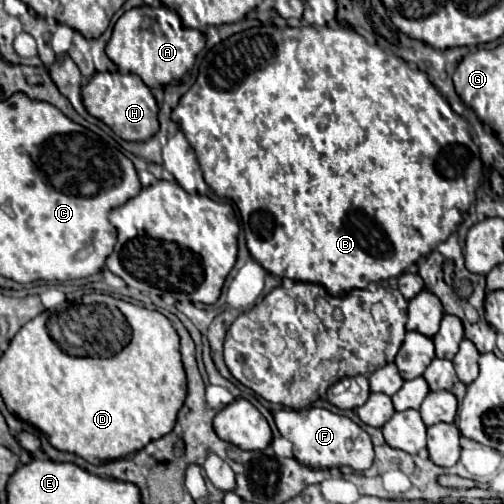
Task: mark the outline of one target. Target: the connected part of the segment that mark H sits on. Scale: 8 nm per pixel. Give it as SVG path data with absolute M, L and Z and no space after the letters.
M94 73L86 87L82 87L82 101L86 111L104 121L124 141L146 141L158 131L158 105L150 89L138 75L132 73Z

